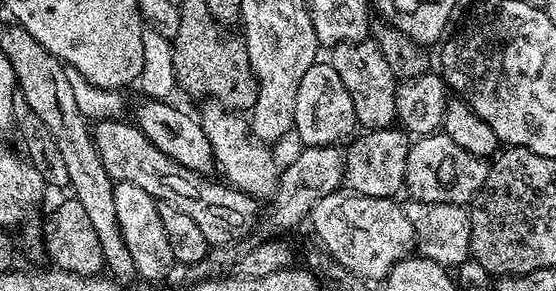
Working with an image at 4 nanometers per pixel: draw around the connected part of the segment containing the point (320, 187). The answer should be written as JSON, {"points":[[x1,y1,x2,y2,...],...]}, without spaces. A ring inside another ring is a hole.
{"points":[[340,146,332,147,306,147,300,148,301,152,282,166,279,171,277,189,268,204,269,216,264,216,263,223,270,227,270,232,285,233,292,227,297,227,301,222,310,218,313,207,323,197,342,186,345,177,345,152]]}

